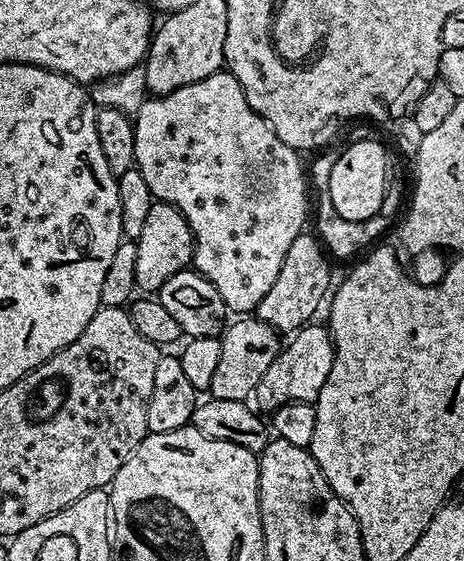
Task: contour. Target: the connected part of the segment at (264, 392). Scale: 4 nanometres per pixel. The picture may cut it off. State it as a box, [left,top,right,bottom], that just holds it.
[254,325,336,413]

